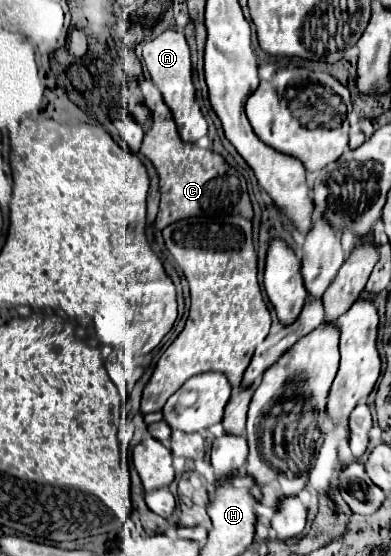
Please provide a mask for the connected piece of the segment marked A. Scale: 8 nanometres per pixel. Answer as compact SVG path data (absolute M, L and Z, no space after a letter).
M165 30L155 40L149 40L143 44L143 60L147 64L151 80L163 94L163 100L173 114L181 140L197 142L201 136L207 134L207 122L195 100L195 88L193 88L193 80L191 80L191 52L185 42L185 36L177 30Z

